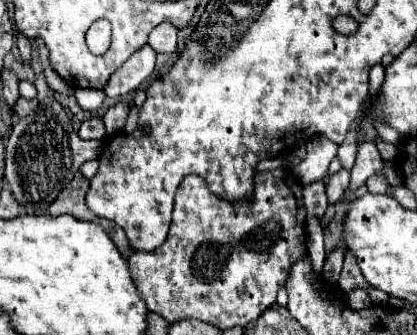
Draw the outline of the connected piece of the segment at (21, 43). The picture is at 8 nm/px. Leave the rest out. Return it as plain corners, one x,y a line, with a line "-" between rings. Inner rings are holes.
18,33
18,39
16,39
16,45
18,45
18,49
20,49
20,55
22,55
22,61
28,65
30,63
30,51
32,51
32,47
30,47
30,41
28,41
28,37
24,37
22,33

